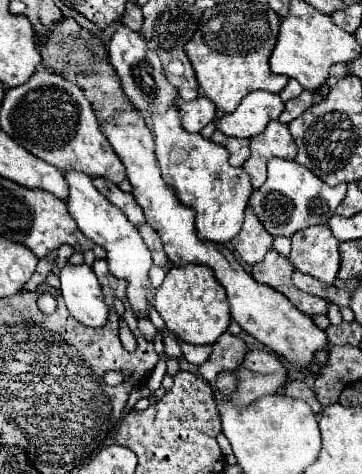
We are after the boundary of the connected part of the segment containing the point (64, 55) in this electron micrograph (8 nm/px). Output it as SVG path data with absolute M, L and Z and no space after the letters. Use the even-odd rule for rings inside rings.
M63 17L61 21L55 21L51 27L51 37L47 41L37 43L41 53L43 67L51 69L57 75L63 75L67 81L81 87L89 103L93 105L93 111L97 115L99 127L103 135L109 139L111 147L123 161L127 169L127 179L133 185L133 197L137 205L143 209L147 223L159 233L165 253L169 261L179 267L187 263L207 265L213 269L217 281L225 287L231 317L259 343L269 347L273 353L283 357L287 363L305 369L311 363L317 363L315 353L329 349L327 333L319 329L311 317L295 309L279 291L273 291L269 285L257 283L235 259L233 251L225 245L217 245L211 241L199 241L195 231L195 213L181 205L175 193L163 183L161 171L153 153L153 135L143 119L143 115L131 105L131 99L123 93L119 75L109 63L107 49L99 37L95 37L91 31L83 29L75 19Z

